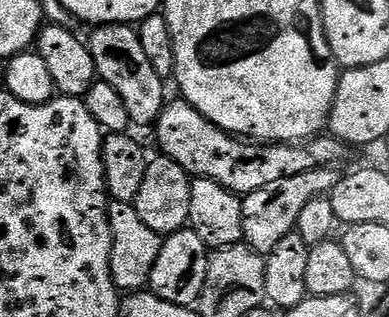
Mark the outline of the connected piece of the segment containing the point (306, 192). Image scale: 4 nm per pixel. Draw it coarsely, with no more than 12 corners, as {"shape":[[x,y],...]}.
{"shape":[[332,166],[282,178],[242,201],[243,241],[268,256],[304,206],[334,188]]}

